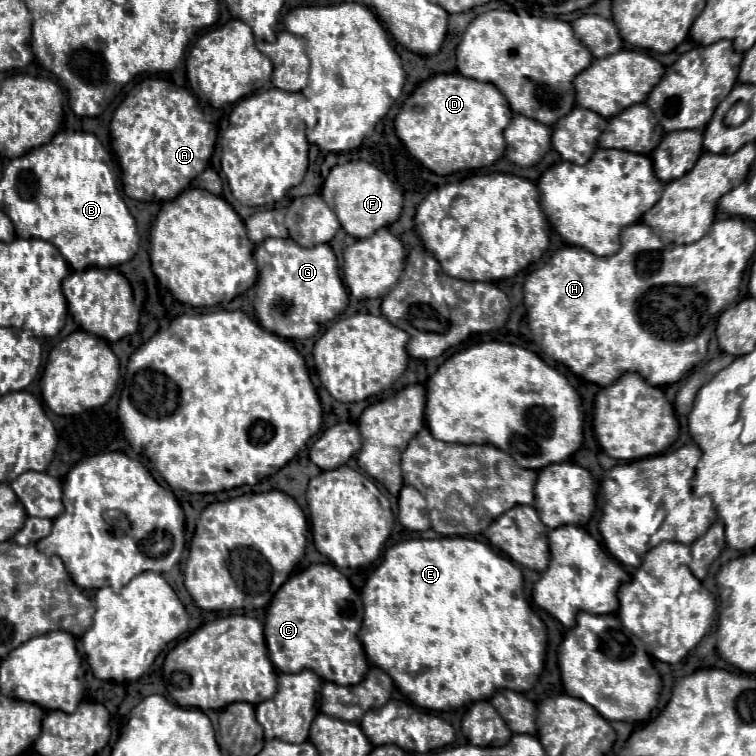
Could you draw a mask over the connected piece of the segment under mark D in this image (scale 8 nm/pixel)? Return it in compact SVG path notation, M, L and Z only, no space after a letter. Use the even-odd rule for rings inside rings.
M442 73L422 81L396 115L396 135L408 153L436 175L470 171L492 165L504 153L504 129L512 119L508 101L492 83L468 79L460 73ZM420 105L422 111L414 107Z

